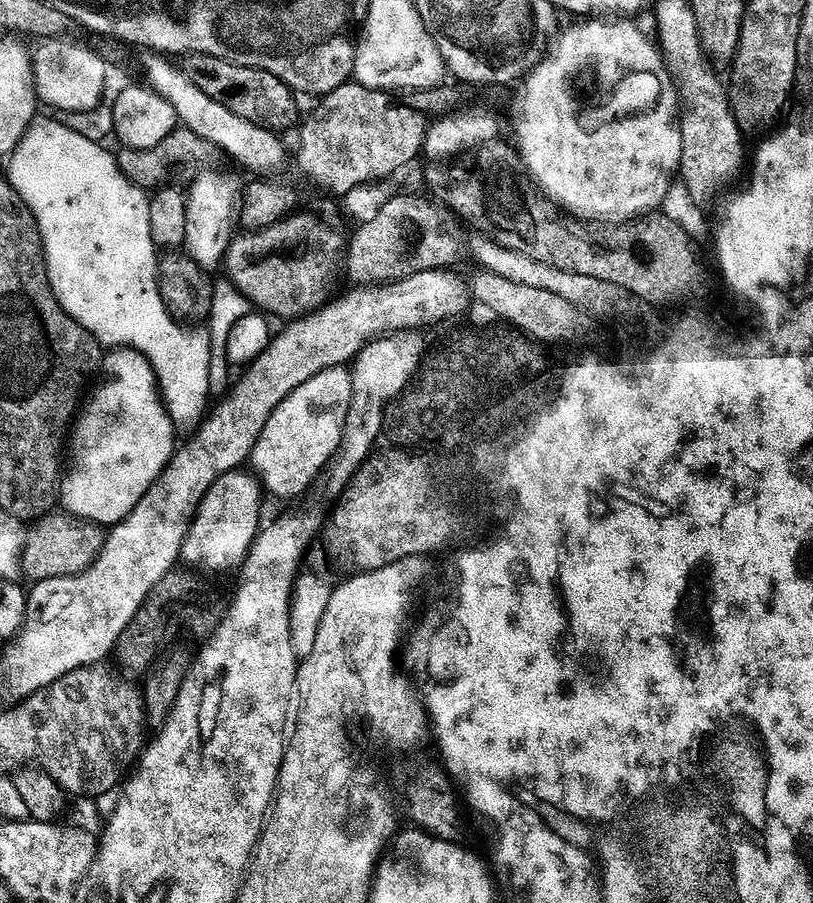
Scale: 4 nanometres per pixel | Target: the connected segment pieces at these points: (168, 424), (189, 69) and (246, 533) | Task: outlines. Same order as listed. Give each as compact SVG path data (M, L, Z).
M112 350L107 354L109 356L105 360L102 360L102 367L108 372L107 378L104 379L108 383L108 388L104 388L104 392L100 392L100 396L96 396L96 404L92 404L92 408L88 408L88 416L84 416L87 426L80 439L81 444L84 446L84 451L80 460L76 462L76 465L70 466L72 476L68 476L68 488L61 490L60 503L65 513L78 516L84 520L92 520L101 526L115 526L120 524L135 510L135 507L139 504L139 500L147 494L150 488L154 486L156 481L160 479L160 476L167 470L168 463L172 460L178 449L178 435L176 425L172 423L172 419L168 415L161 394L158 391L157 374L147 357L133 350Z
M188 53L181 57L180 67L210 98L244 119L261 119L262 114L280 120L288 117L296 106L296 96L280 79L264 70L242 67L216 56Z
M237 470L221 476L197 507L190 525L189 534L185 538L185 544L183 545L181 561L185 565L203 564L203 567L210 566L210 568L215 568L216 571L222 568L228 574L241 565L242 568L249 561L256 538L262 528L262 523L260 524L260 522L262 520L262 504L264 496L266 497L266 492L255 475L244 473Z

